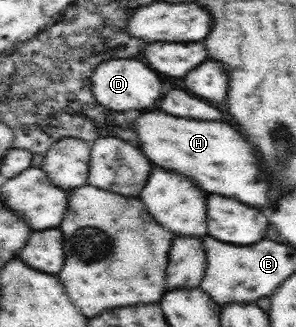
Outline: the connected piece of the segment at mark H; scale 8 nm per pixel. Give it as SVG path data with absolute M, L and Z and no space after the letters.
M148 112L134 120L132 128L142 140L146 158L166 170L176 170L190 176L202 190L236 198L260 210L271 206L268 200L268 176L254 156L252 144L226 122L186 120L166 112Z

